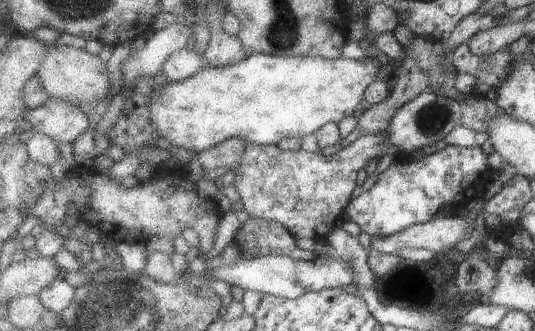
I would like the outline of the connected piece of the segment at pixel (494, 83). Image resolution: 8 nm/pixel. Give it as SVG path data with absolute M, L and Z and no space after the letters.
M463 43L454 52L452 60L459 71L474 75L477 80L475 86L479 92L489 96L493 90L498 90L510 79L514 71L517 57L509 48L505 48L488 56L476 56L471 52L471 46Z

